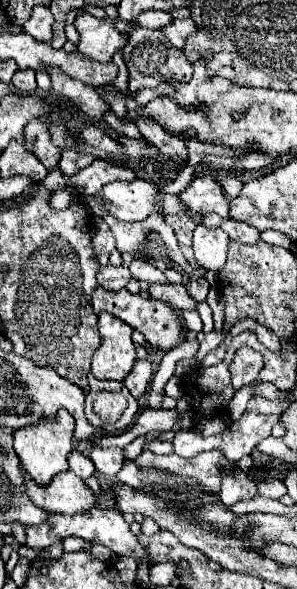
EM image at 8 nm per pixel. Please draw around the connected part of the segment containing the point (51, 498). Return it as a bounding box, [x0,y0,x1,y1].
[23,472,99,516]

